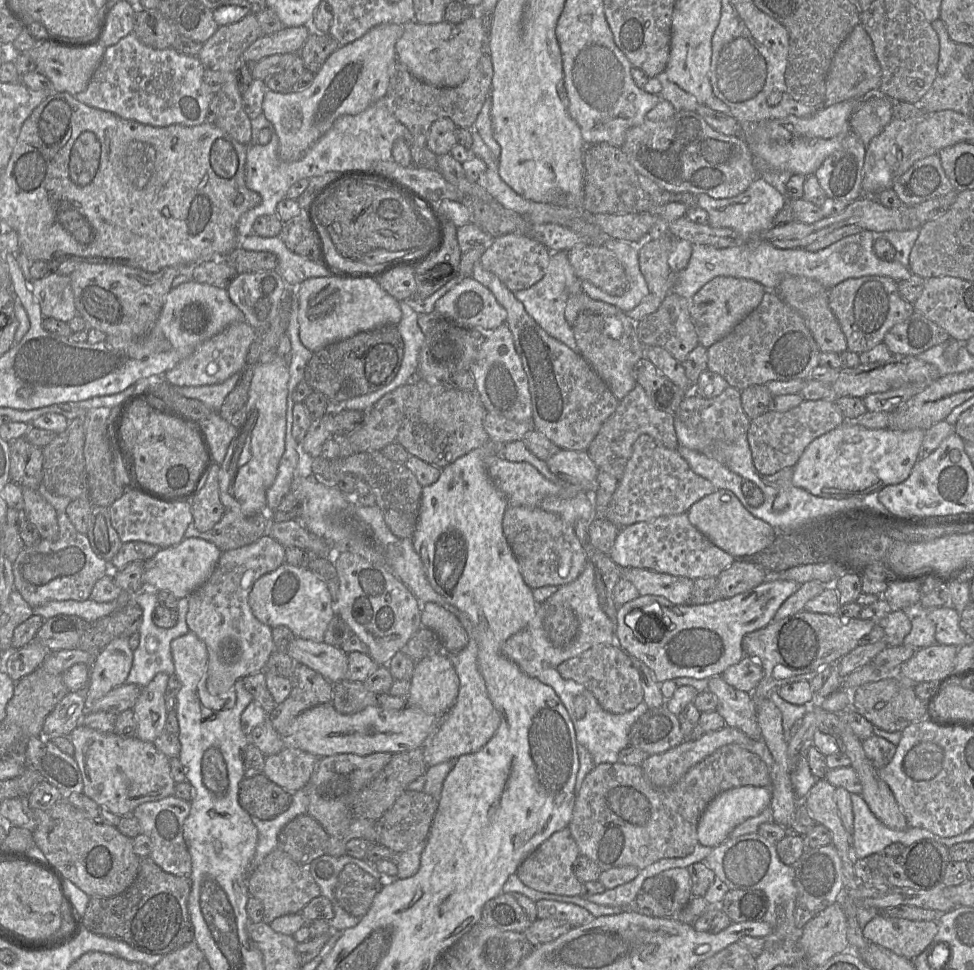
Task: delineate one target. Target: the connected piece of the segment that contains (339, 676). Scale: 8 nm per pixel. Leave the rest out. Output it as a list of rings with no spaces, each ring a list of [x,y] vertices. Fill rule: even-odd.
[[[295,638],[290,643],[287,654],[297,663],[317,671],[332,684],[346,680],[348,656],[341,648],[325,642]]]

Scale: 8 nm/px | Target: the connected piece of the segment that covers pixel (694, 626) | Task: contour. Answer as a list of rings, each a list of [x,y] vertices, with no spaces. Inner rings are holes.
[[[775,580],[775,581],[771,581],[771,582],[765,582],[764,581],[763,583],[758,585],[757,587],[755,587],[751,590],[748,590],[746,592],[737,594],[731,598],[720,599],[720,600],[717,600],[713,603],[702,604],[702,605],[680,605],[680,604],[672,603],[671,601],[669,601],[668,599],[666,599],[663,596],[658,596],[658,595],[643,595],[643,596],[641,596],[640,595],[639,597],[637,597],[631,601],[628,601],[621,606],[618,606],[617,614],[616,614],[615,642],[630,657],[637,658],[640,661],[642,661],[643,663],[645,663],[651,669],[656,681],[659,683],[663,683],[664,681],[667,681],[667,680],[674,680],[675,678],[679,678],[679,677],[691,677],[691,678],[695,678],[695,679],[709,679],[713,676],[722,675],[722,673],[728,667],[730,667],[731,665],[737,664],[745,656],[744,650],[742,648],[742,640],[743,640],[744,636],[750,632],[761,629],[761,628],[767,626],[769,623],[771,623],[773,621],[775,613],[777,612],[779,607],[784,603],[784,601],[788,597],[790,597],[792,594],[794,594],[799,589],[799,587],[800,587],[799,583],[797,583],[795,581],[791,581],[791,580]],[[652,605],[659,605],[660,613],[654,614],[653,609],[655,609],[655,607],[653,607]],[[635,608],[642,610],[645,615],[653,616],[658,620],[659,624],[664,628],[664,635],[662,636],[662,638],[660,640],[646,640],[643,636],[640,635],[640,633],[638,632],[638,629],[637,629],[637,625],[638,625],[641,618],[639,618],[638,620],[634,619],[632,621],[632,616],[631,616],[630,623],[628,623],[628,625],[627,625],[627,616],[626,615],[631,610],[633,610]]]

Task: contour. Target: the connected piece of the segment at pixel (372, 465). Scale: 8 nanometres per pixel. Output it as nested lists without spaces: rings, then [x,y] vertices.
[[[381,451],[353,453],[345,458],[327,459],[319,455],[307,456],[312,465],[314,476],[326,484],[337,484],[347,474],[364,480],[376,498],[376,505],[381,509],[390,531],[398,538],[412,538],[415,532],[420,510],[422,486],[405,463],[394,462]]]

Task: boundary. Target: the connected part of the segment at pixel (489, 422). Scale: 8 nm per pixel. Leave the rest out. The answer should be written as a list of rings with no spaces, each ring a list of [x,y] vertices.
[[[488,413],[484,418],[484,429],[490,440],[499,444],[506,444],[523,440],[525,435],[534,429],[531,421],[515,421],[502,415]]]

